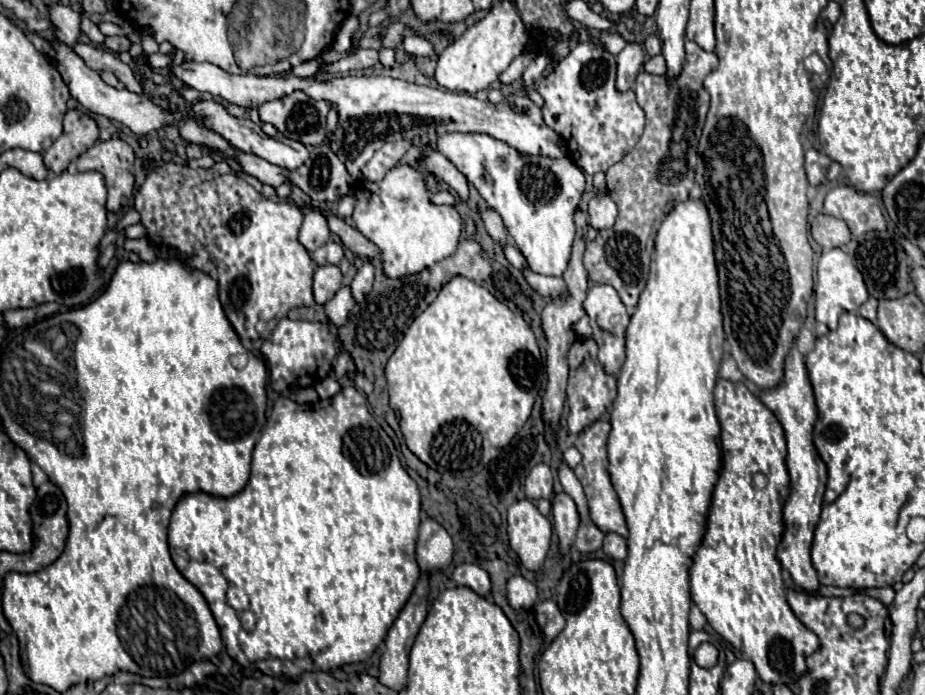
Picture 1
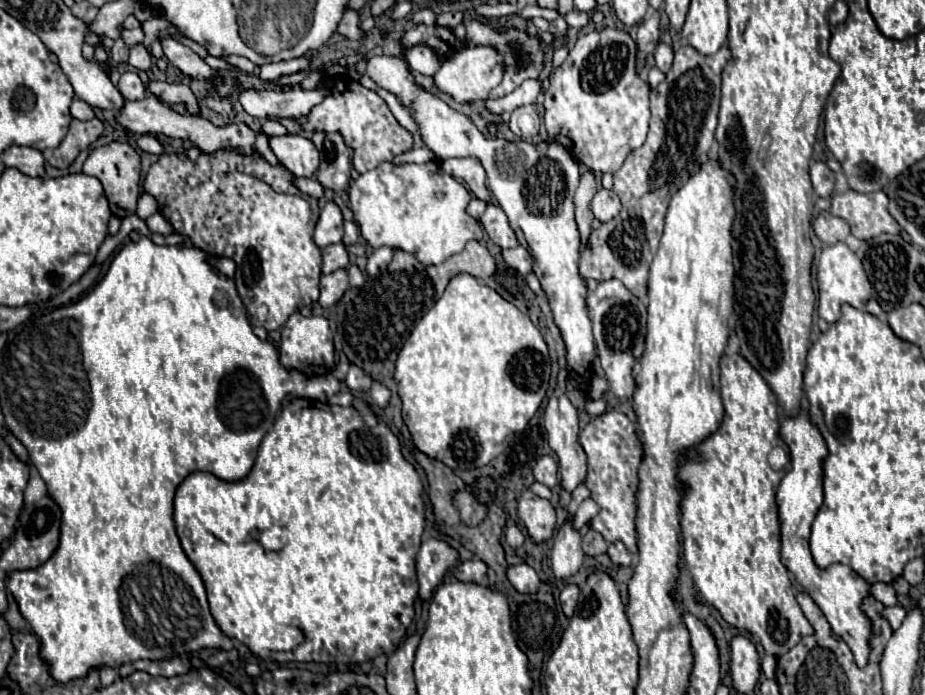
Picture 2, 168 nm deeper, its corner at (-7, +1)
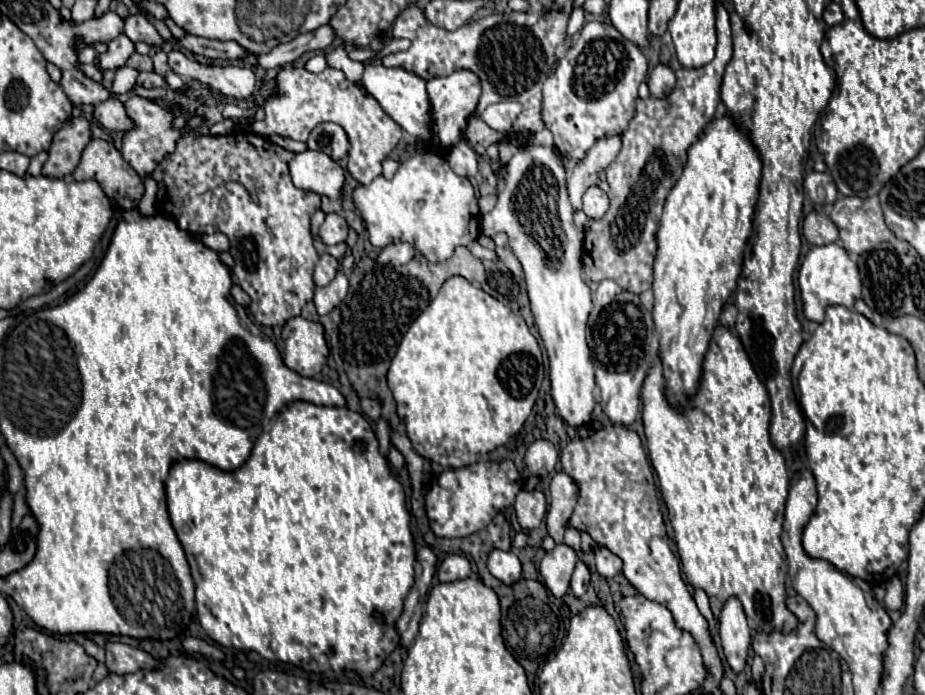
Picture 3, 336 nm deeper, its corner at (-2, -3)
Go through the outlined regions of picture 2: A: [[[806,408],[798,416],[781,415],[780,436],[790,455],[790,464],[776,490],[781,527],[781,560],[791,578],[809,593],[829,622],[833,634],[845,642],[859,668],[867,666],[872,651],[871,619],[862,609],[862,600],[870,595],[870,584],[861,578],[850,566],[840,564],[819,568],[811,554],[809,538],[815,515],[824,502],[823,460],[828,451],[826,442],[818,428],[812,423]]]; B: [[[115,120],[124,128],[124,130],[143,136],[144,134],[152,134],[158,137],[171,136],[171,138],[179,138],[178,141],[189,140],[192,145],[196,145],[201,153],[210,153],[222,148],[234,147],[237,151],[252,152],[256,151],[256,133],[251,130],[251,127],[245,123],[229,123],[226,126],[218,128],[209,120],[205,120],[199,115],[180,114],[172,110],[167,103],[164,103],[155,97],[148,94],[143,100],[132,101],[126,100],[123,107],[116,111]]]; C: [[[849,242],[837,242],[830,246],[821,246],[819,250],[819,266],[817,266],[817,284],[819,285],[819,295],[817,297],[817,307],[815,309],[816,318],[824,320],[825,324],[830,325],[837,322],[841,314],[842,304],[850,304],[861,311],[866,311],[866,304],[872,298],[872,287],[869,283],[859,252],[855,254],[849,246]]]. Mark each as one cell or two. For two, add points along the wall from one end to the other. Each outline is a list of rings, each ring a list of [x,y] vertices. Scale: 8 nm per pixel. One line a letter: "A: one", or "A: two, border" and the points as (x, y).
A: one
B: one
C: one

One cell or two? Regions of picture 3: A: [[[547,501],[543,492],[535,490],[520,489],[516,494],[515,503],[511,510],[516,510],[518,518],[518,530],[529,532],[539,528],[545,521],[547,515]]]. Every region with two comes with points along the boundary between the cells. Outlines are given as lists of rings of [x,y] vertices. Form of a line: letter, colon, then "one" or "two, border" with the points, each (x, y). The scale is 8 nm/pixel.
A: one

